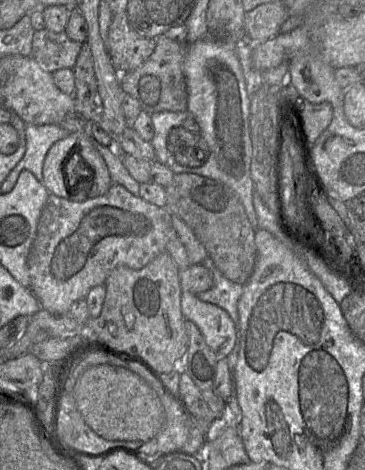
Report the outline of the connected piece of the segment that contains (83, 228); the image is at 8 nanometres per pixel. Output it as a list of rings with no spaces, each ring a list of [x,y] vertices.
[[[112,184],[106,194],[99,197],[87,198],[85,201],[72,201],[49,194],[39,217],[36,236],[32,243],[27,261],[30,275],[30,289],[38,299],[41,308],[52,314],[68,314],[71,305],[75,301],[85,299],[86,295],[93,287],[104,285],[108,275],[114,268],[125,266],[133,270],[139,270],[145,267],[158,255],[166,251],[166,245],[170,238],[170,220],[171,214],[169,214],[165,208],[157,207],[140,197],[134,196],[126,188],[117,184]]]

